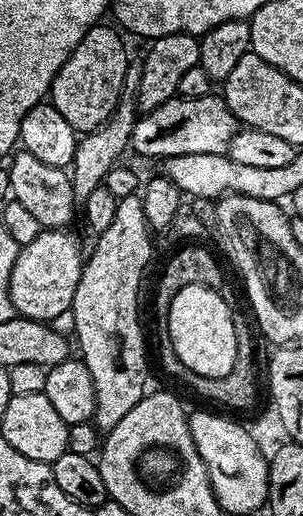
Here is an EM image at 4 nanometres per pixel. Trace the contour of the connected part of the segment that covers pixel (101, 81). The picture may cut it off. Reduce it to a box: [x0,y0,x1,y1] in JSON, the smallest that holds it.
[49,23,128,130]

